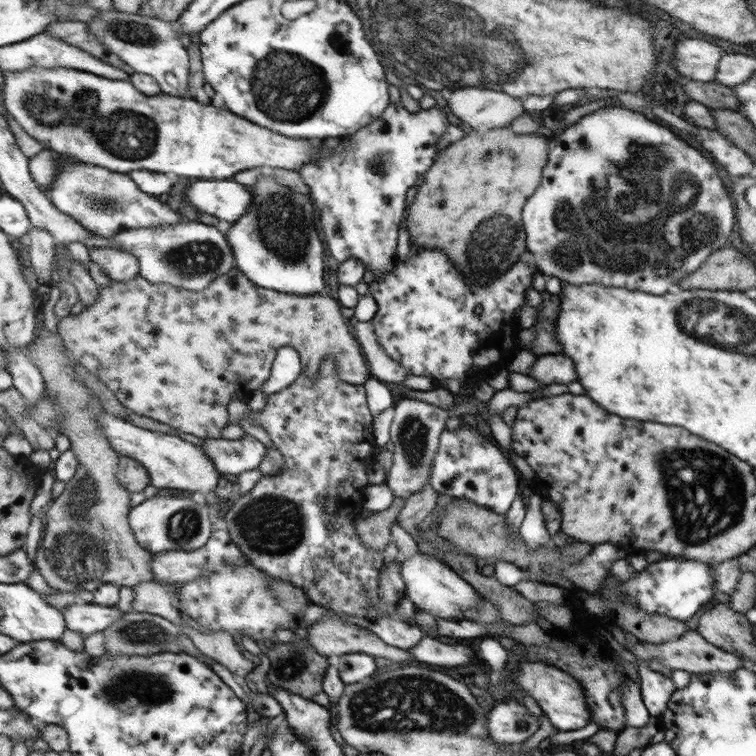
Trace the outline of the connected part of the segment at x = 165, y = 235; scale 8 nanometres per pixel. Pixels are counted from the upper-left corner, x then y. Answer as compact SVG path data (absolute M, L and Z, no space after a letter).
M195 221L179 222L171 226L124 230L115 238L109 238L116 249L127 251L139 258L141 276L156 285L170 284L175 288L201 292L220 276L233 271L234 252L226 234L214 226Z

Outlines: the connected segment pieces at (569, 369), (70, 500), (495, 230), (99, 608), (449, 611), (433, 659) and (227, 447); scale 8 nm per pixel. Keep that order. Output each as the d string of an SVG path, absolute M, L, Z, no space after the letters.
M564 354L541 355L532 363L530 373L527 374L540 382L541 385L570 384L576 381L576 368Z
M42 320L39 324L41 326L39 327L38 339L30 346L32 352L37 354L33 360L42 369L48 389L52 391L52 396L56 398L56 404L62 409L65 434L72 439L73 449L80 457L80 466L76 478L67 483L67 489L51 506L48 513L48 532L42 549L38 552L37 565L48 584L61 592L67 593L70 590L77 591L79 589L89 589L93 592L102 584L118 584L118 586L134 588L144 582L158 581L158 583L164 583L170 592L178 594L180 587L184 587L184 583L158 580L155 570L155 554L144 548L135 534L135 529L132 526L133 493L119 478L122 454L116 450L112 440L108 440L108 436L104 436L103 422L100 421L100 415L106 411L104 402L92 392L92 388L88 388L88 384L80 382L76 366L72 365L66 356L66 344L61 334L58 331L49 332L42 325Z
M508 125L502 128L472 129L472 131L464 134L460 140L452 142L446 150L438 152L438 158L435 159L435 163L432 164L430 170L424 173L423 182L418 186L414 202L408 208L405 228L407 229L412 249L434 251L434 248L438 248L438 251L448 252L448 256L452 258L452 261L456 264L456 268L459 268L459 272L464 277L478 282L478 284L492 284L495 279L499 279L505 271L509 270L522 256L526 255L526 234L522 222L523 208L526 206L528 198L535 194L539 184L542 182L543 168L547 166L550 159L550 152L548 139L544 135L534 132L530 134L515 133Z
M95 602L76 603L64 610L66 620L68 620L68 629L80 632L86 638L109 629L126 613L128 612L120 610L120 606L104 606Z
M417 551L400 562L400 576L406 586L407 598L418 610L427 611L434 617L448 620L474 620L480 615L480 595L475 588L462 580L451 567L432 555Z
M428 636L422 637L422 640L410 647L408 652L412 654L414 662L424 662L424 664L448 668L462 666L478 658L477 652L468 645L442 643L436 638Z
M247 433L229 443L222 437L204 439L199 448L212 460L221 476L232 474L237 477L242 472L259 468L267 450L262 442Z

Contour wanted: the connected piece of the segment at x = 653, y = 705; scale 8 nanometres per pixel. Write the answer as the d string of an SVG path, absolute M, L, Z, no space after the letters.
M638 658L638 674L641 679L641 698L652 717L659 718L666 711L672 694L677 690L670 676L652 670L646 660Z

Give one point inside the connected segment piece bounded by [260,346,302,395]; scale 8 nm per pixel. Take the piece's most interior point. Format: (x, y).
(287, 366)

